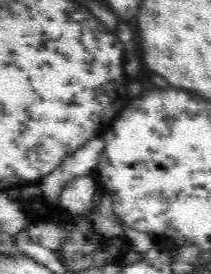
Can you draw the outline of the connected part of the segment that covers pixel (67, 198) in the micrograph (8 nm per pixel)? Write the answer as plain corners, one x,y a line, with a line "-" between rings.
90,175
72,178
60,192
57,204
72,215
80,215
94,209
94,193
98,186

